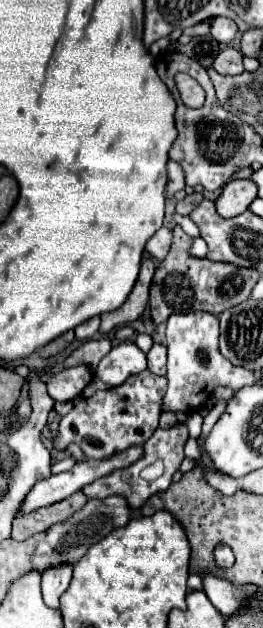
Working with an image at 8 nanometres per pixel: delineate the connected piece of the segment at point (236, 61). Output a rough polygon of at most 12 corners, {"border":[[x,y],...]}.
{"border":[[224,49],[214,61],[222,75],[244,73],[242,53]]}

